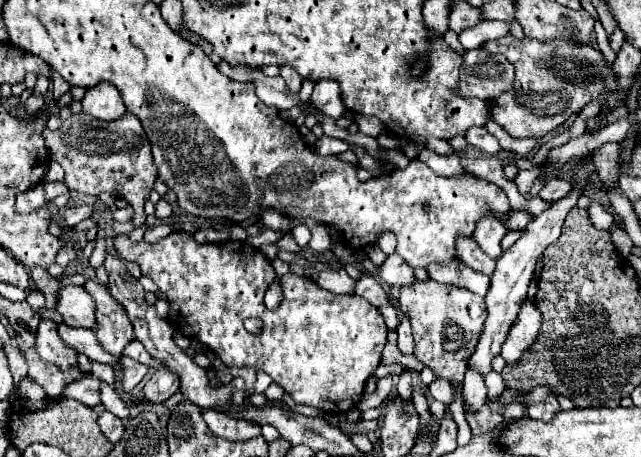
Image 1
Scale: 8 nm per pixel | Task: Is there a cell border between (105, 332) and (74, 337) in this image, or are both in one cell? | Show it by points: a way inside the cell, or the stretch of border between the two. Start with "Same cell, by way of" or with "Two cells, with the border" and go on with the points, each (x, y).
Two cells, with the border (93, 329), (102, 348), (117, 358), (117, 364), (115, 365)

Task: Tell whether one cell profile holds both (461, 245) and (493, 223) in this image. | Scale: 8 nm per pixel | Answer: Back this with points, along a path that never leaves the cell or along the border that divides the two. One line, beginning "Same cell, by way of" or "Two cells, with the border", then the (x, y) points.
Two cells, with the border (473, 237), (475, 238), (475, 241), (480, 245), (480, 248), (490, 258), (492, 258), (492, 260), (496, 261)

